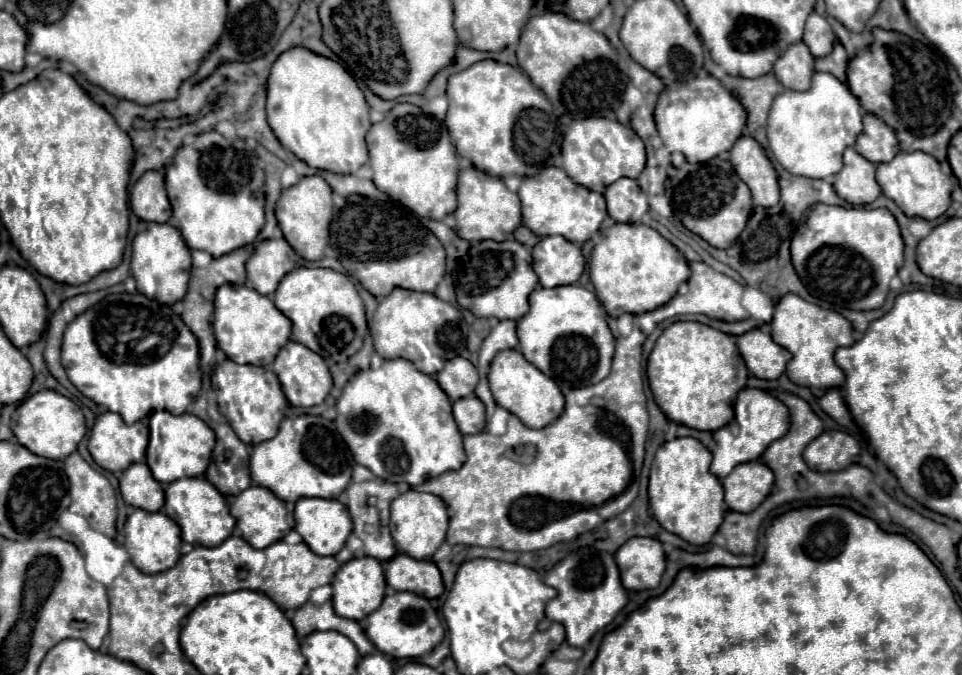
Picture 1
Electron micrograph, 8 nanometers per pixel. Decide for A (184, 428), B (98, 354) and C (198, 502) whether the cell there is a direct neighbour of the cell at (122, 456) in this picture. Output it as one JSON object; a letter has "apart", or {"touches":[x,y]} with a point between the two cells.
{"A":{"touches":[148,440]},"B":{"touches":[122,418]},"C":"apart"}

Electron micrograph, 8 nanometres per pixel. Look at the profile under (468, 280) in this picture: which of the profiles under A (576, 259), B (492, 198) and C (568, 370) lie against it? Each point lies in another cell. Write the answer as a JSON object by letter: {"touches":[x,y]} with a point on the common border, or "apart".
{"A":{"touches":[532,266]},"B":{"touches":[502,240]},"C":{"touches":[528,303]}}

